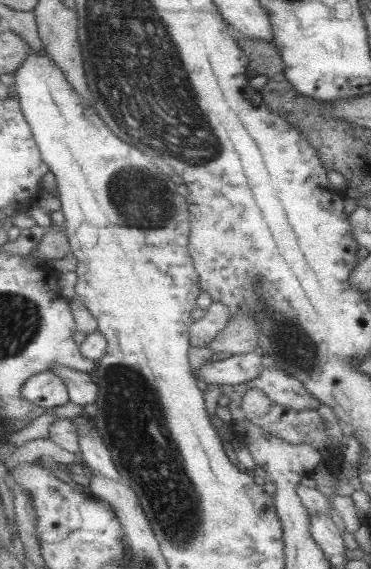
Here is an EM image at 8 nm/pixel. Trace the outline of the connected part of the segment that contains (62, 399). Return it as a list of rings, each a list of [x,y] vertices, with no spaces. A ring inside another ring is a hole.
[[[50,370],[33,375],[21,393],[27,401],[44,409],[62,406],[70,401],[67,384]]]

